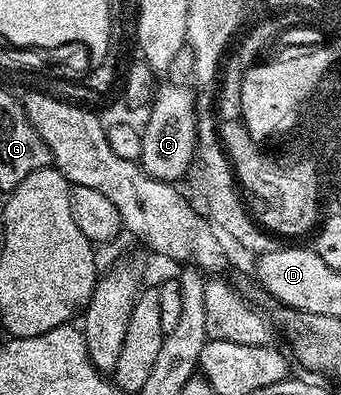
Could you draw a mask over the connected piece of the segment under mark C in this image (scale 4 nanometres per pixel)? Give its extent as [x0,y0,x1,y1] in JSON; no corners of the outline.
[138,83,196,182]

